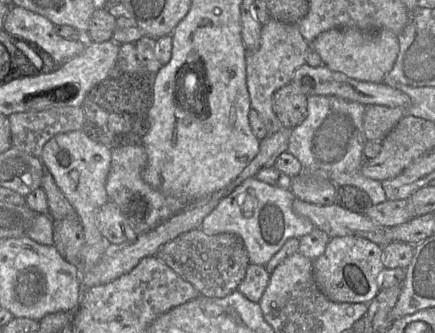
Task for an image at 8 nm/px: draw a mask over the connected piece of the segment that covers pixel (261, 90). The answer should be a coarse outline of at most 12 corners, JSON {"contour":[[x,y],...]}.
{"contour":[[273,19],[246,49],[251,108],[268,134],[285,128],[273,95],[306,64],[297,24]]}

